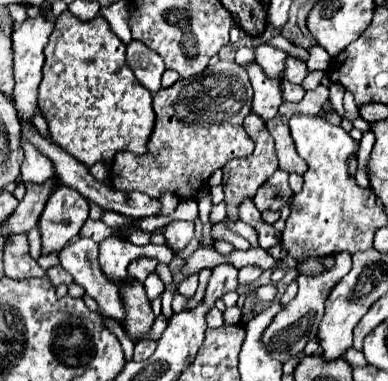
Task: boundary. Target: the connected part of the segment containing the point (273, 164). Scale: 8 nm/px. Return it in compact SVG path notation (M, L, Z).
M251 112L245 122L243 122L247 134L251 136L251 140L255 142L255 150L251 156L241 158L241 160L231 160L225 168L223 168L223 190L225 190L225 202L227 202L227 218L229 220L237 220L237 206L243 198L247 196L255 196L257 188L277 170L277 154L275 154L275 144L271 140L271 134L265 128L265 122Z

